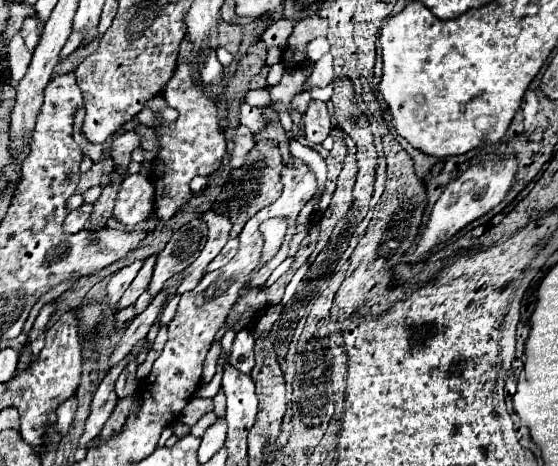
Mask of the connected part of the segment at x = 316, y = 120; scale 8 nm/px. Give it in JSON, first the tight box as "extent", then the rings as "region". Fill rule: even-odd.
{"extent":[302,100,332,144],"region":[[[310,100],[308,108],[302,116],[302,122],[304,122],[304,136],[312,144],[320,144],[332,128],[326,104],[318,102],[318,100]]]}

